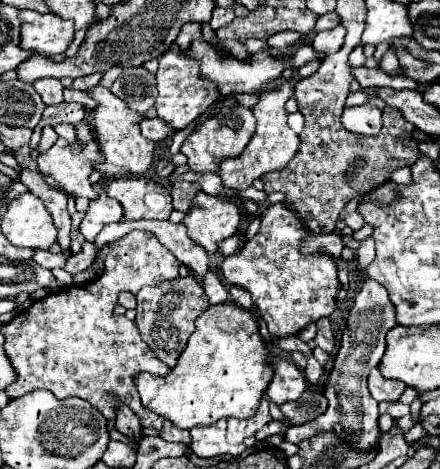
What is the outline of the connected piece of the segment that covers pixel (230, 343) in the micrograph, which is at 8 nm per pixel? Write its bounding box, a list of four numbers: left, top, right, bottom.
[135,306,271,430]

